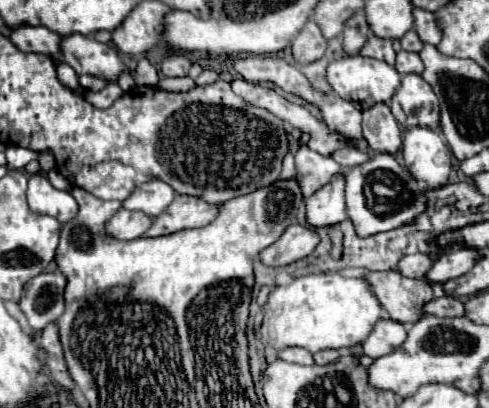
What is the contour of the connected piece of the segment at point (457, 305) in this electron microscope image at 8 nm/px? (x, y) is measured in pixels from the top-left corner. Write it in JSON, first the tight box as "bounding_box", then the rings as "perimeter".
{"bounding_box":[423,297,463,317],"perimeter":[[[441,297],[433,299],[427,305],[423,305],[423,313],[435,315],[435,317],[463,317],[463,303],[457,297]]]}

